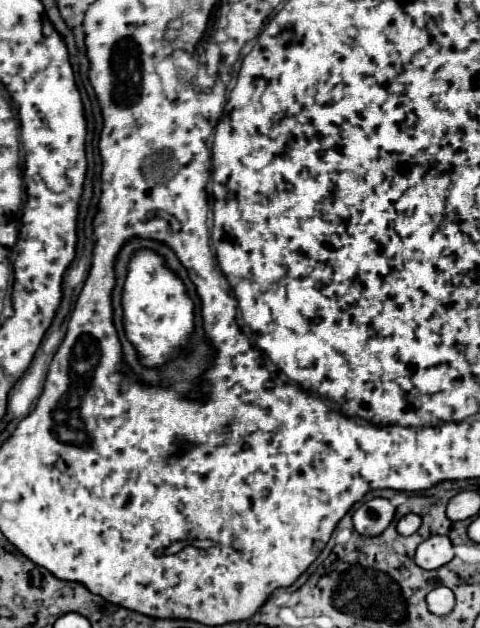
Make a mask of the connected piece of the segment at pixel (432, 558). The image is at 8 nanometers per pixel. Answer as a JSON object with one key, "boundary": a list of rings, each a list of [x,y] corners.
{"boundary":[[[433,535],[417,547],[415,563],[423,569],[439,569],[455,557],[451,539],[447,535]]]}

